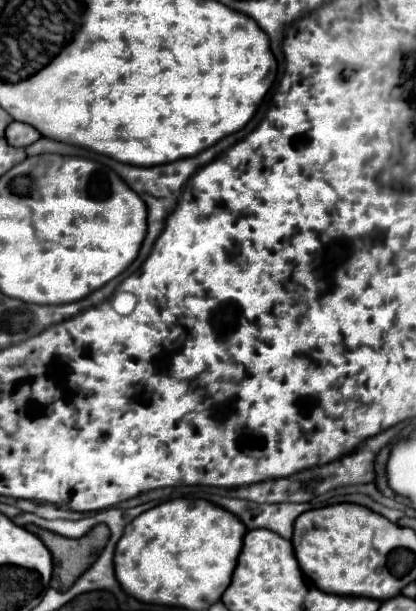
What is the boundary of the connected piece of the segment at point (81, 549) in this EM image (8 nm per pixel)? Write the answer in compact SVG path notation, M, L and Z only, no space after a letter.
M105 524L95 526L89 534L77 540L63 538L37 526L27 526L27 530L37 534L37 538L45 542L45 546L53 556L55 570L51 586L55 590L67 590L97 560L97 556L103 552L109 540L109 528Z

